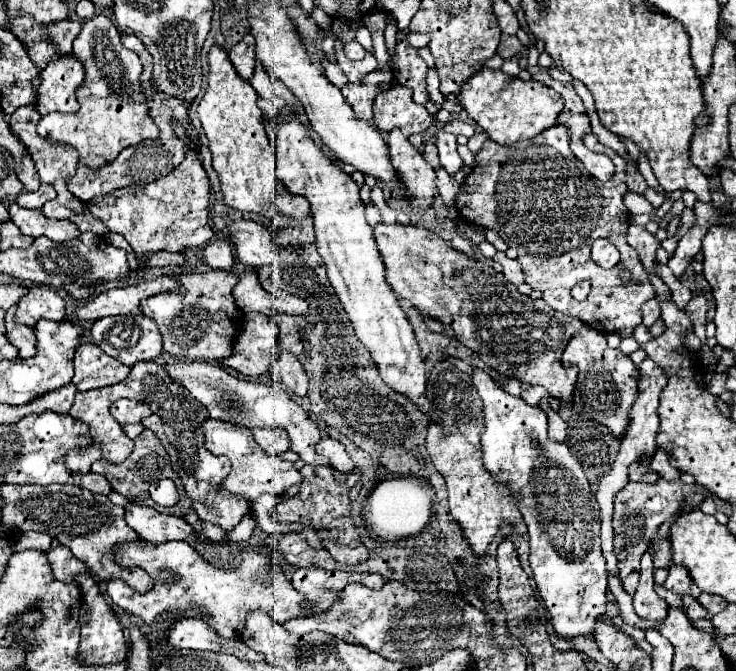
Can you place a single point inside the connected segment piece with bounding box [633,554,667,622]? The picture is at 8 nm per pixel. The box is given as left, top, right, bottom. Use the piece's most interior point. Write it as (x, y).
(647, 604)

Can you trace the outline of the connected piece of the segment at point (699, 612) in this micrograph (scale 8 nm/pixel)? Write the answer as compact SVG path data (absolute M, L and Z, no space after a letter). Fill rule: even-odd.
M689 596L683 598L683 610L685 610L685 614L687 614L689 620L699 620L699 618L707 618L709 616L705 612L705 608L695 598L689 598Z

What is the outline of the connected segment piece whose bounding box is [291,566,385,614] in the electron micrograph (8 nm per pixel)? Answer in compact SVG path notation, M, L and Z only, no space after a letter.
M297 568L291 584L297 592L301 592L315 608L315 614L325 612L331 608L335 594L341 594L343 588L351 582L361 582L363 586L369 586L371 590L379 590L385 580L379 574L359 574L359 572L327 572L323 568Z

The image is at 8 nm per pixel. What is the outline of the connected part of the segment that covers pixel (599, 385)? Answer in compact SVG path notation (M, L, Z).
M583 326L569 340L561 361L565 367L577 366L579 368L575 400L571 402L573 410L577 414L593 418L599 424L605 424L613 432L615 438L623 438L625 428L629 424L629 410L633 408L633 402L639 396L639 388L637 388L639 370L635 368L631 358L625 356L621 350L611 350L607 346L603 332Z

